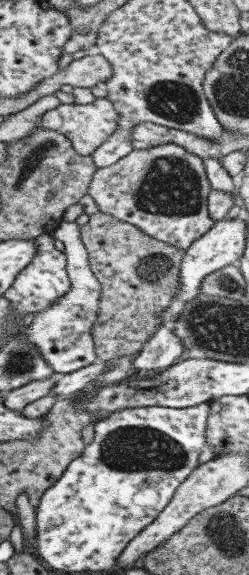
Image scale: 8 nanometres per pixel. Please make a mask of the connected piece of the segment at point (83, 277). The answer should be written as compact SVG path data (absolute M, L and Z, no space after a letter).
M61 221L57 229L51 233L54 239L60 239L64 243L66 270L71 287L49 307L36 313L29 321L25 333L25 338L37 346L43 360L51 366L56 375L73 373L98 361L92 330L98 316L100 283L90 268L88 253L81 241L79 228L75 222Z

